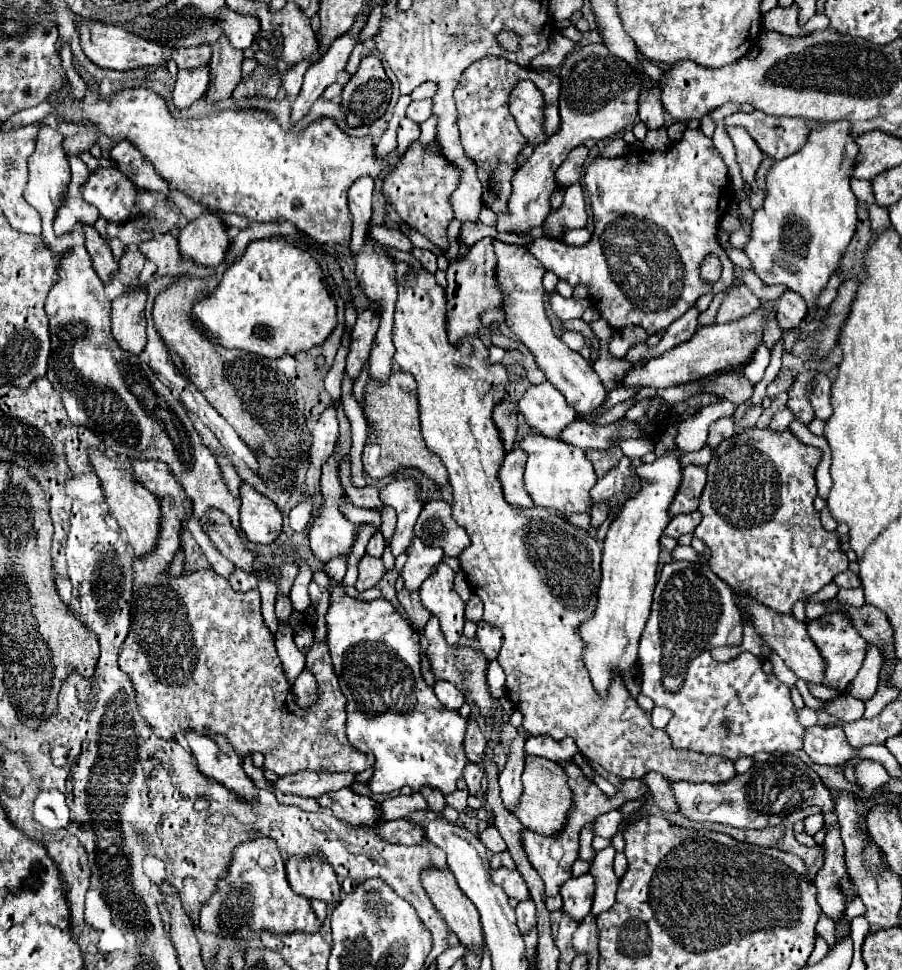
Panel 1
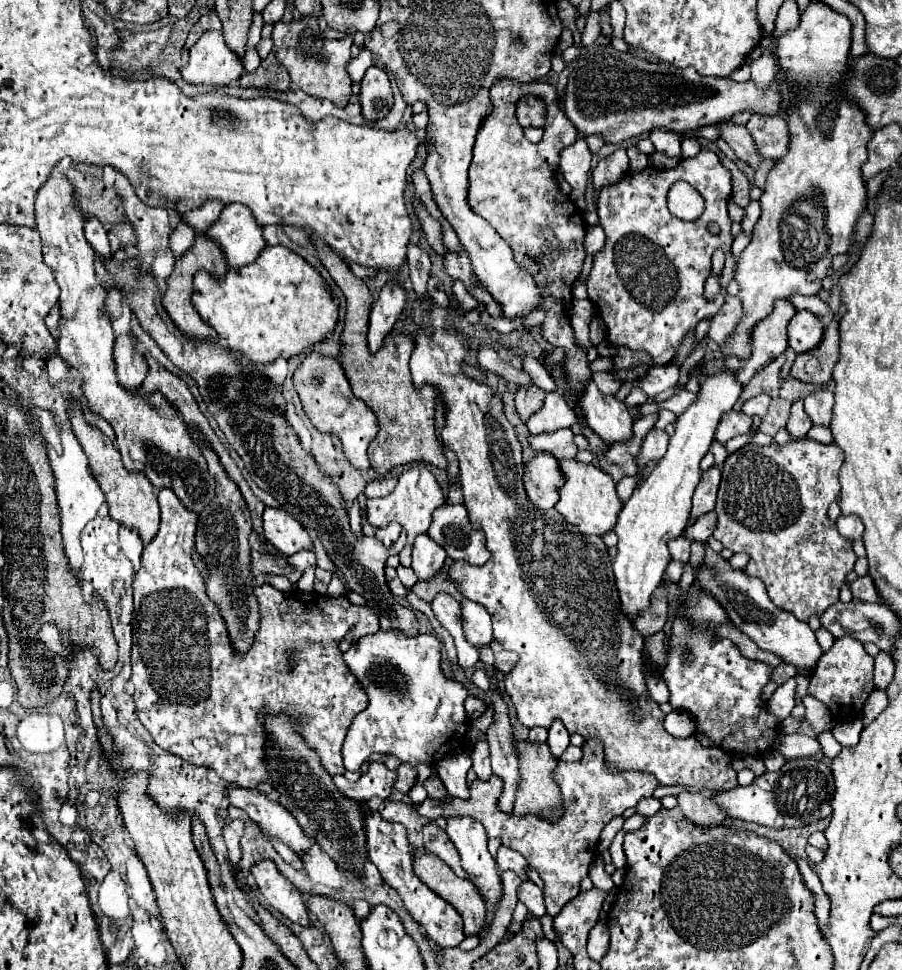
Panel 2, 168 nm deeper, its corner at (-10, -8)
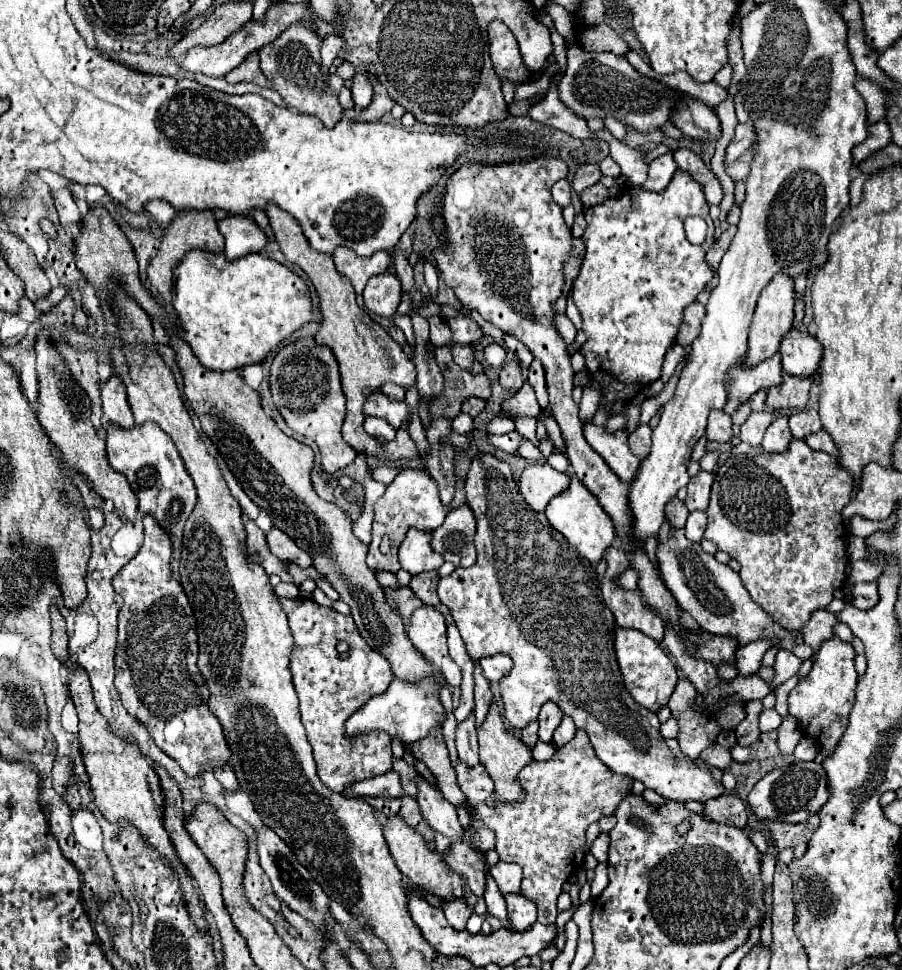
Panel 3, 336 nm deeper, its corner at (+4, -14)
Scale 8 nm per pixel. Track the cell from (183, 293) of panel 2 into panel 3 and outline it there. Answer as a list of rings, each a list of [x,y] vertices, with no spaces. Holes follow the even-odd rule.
[[[184,211],[184,215],[178,215],[172,225],[164,231],[162,237],[162,245],[156,251],[154,259],[148,265],[148,281],[152,285],[154,291],[160,293],[160,297],[164,299],[166,307],[172,307],[172,285],[174,285],[174,269],[178,267],[178,263],[182,261],[182,257],[192,251],[192,249],[200,249],[200,251],[208,251],[208,253],[222,253],[224,251],[224,237],[220,235],[218,227],[216,227],[216,219],[212,215],[212,211]]]

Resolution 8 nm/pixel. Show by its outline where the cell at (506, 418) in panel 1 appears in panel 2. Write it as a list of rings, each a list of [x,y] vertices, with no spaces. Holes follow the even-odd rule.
[[[536,385],[518,387],[518,393],[516,393],[516,411],[522,417],[522,421],[526,421],[532,413],[536,413],[542,407],[542,397],[544,395],[546,395],[546,391],[536,387]]]

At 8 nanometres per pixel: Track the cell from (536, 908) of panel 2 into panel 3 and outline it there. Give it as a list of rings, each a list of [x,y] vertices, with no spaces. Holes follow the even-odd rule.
[[[508,893],[504,897],[508,905],[508,917],[512,919],[516,931],[526,931],[536,921],[536,905],[520,893]]]

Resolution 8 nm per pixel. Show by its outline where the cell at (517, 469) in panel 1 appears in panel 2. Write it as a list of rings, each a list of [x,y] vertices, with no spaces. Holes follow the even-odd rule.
[[[538,453],[524,471],[524,487],[528,499],[542,511],[552,509],[558,501],[558,489],[564,483],[558,459],[550,453]]]

